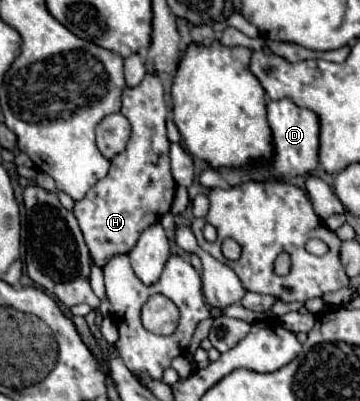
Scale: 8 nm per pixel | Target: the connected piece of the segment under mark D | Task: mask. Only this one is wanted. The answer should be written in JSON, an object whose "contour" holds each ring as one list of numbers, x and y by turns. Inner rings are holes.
{"contour":[[290,98,268,102,268,124,272,130,274,152,270,160,240,168,208,168,200,174,200,184,206,188,232,188,246,182,266,182,272,178,294,178,312,172,318,166,318,118,314,112,298,108]]}

